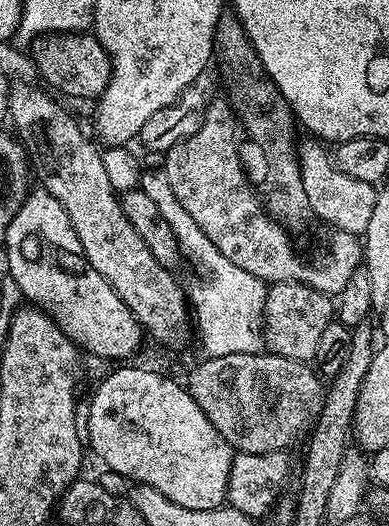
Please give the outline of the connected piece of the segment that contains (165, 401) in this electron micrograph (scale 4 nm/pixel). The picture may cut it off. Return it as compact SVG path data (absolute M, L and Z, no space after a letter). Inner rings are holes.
M132 364L121 365L124 366L121 370L116 370L113 374L108 375L92 394L92 403L88 406L88 426L86 422L86 442L91 453L93 450L104 461L103 465L107 469L120 473L127 478L129 483L158 488L158 492L162 492L162 496L166 496L166 500L174 500L174 504L182 504L182 508L217 510L220 506L225 505L228 501L228 481L234 457L232 445L218 432L218 428L214 428L214 424L210 424L210 420L206 420L206 412L202 412L202 408L198 408L198 404L188 394L187 389L174 384L174 380L168 377L167 373L160 371L159 374L156 370L143 370L140 366L128 365Z

